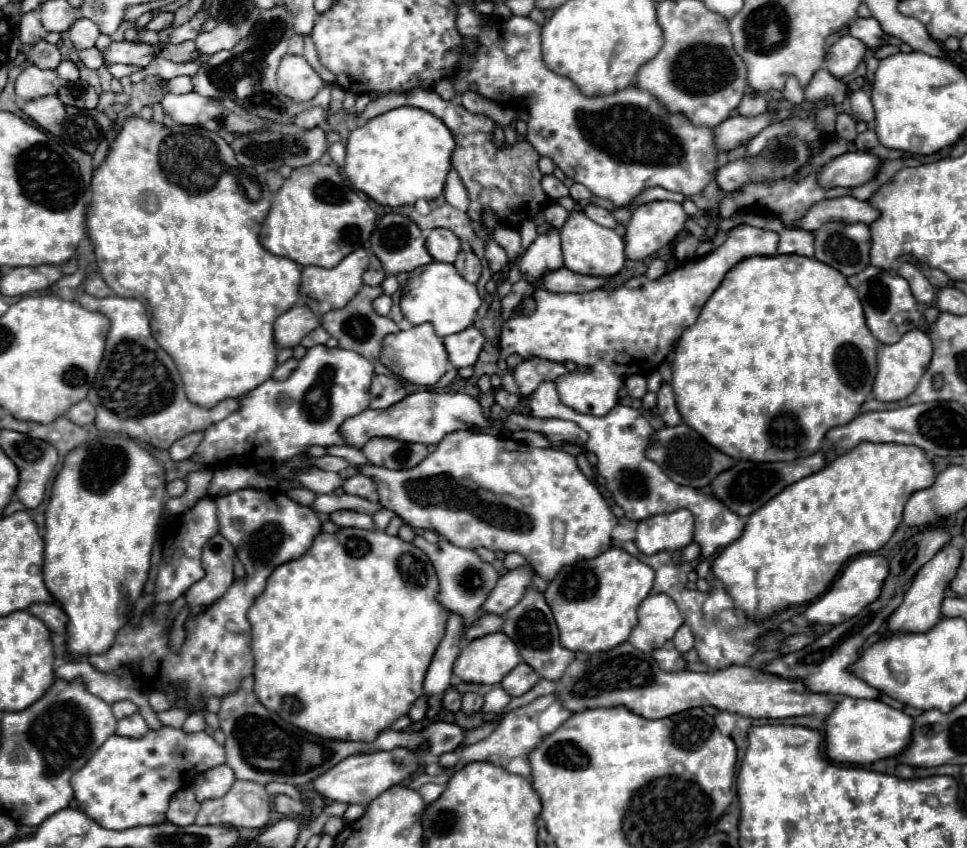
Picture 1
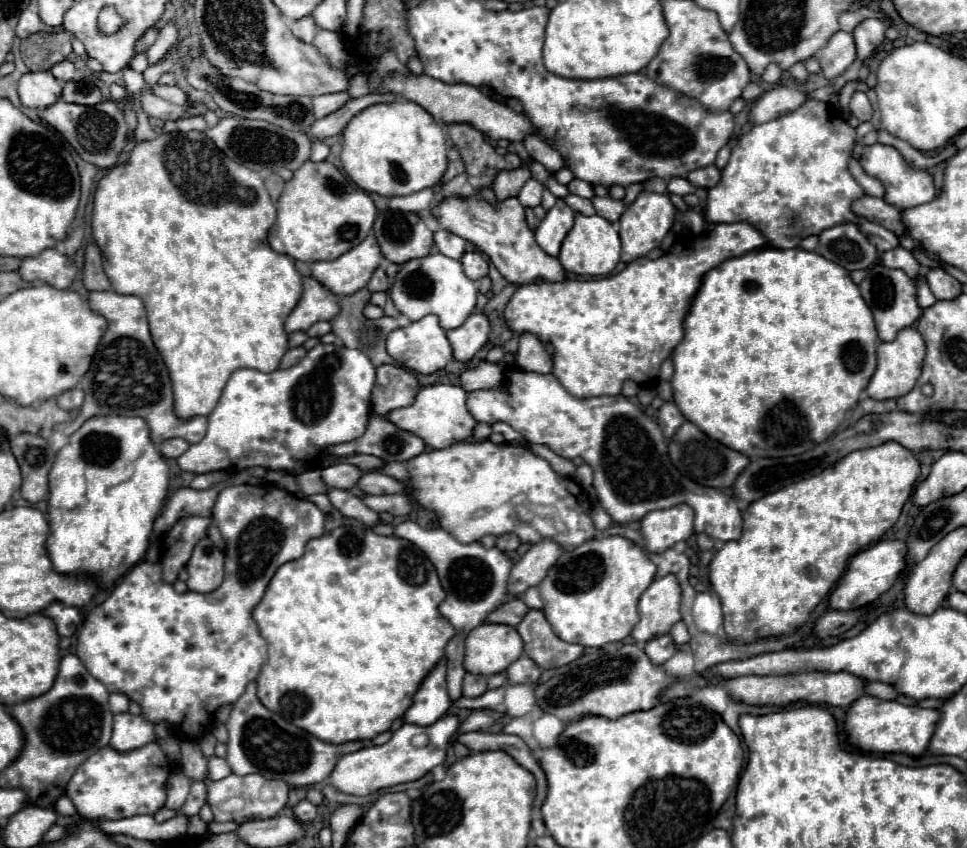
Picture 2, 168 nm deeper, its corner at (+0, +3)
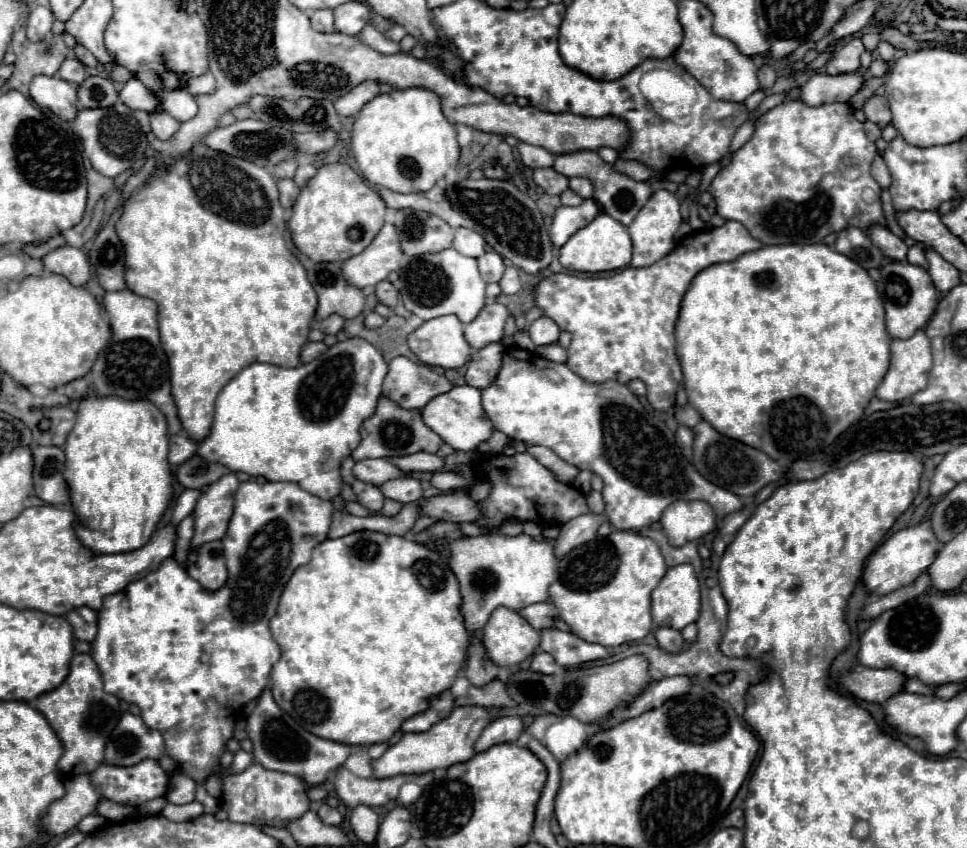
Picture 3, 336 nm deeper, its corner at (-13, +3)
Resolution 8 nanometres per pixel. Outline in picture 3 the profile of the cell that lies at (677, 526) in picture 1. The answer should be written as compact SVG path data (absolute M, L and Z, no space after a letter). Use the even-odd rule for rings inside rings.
M674 501L666 507L660 523L670 545L682 547L710 533L716 525L716 517L706 501Z

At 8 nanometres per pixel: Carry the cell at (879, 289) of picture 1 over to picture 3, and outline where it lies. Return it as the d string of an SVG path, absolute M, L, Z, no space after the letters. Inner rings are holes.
M890 261L888 265L884 265L880 269L878 291L882 295L886 309L886 329L894 339L906 339L912 337L918 329L924 329L924 325L928 323L938 305L938 291L930 281L928 271L910 263Z

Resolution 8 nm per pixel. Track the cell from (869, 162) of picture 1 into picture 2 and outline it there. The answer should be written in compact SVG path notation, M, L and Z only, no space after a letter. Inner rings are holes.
M869 145L863 149L859 163L863 167L863 171L875 179L879 179L885 185L885 201L899 207L899 209L909 209L909 207L917 207L923 205L927 201L931 201L935 197L935 185L933 185L933 177L929 171L915 171L913 167L909 167L905 163L905 159L899 155L897 149L889 147L889 145Z

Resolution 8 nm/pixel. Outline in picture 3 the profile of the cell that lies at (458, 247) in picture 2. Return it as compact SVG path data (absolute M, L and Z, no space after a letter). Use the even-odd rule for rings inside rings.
M458 227L454 237L454 249L468 257L482 257L482 253L486 253L486 241L480 233L474 233L466 227Z

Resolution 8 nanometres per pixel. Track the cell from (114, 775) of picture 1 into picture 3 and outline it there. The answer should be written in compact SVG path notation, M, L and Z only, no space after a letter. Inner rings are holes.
M146 759L132 767L100 765L92 773L92 781L100 789L102 799L138 807L166 793L168 775L158 761Z

